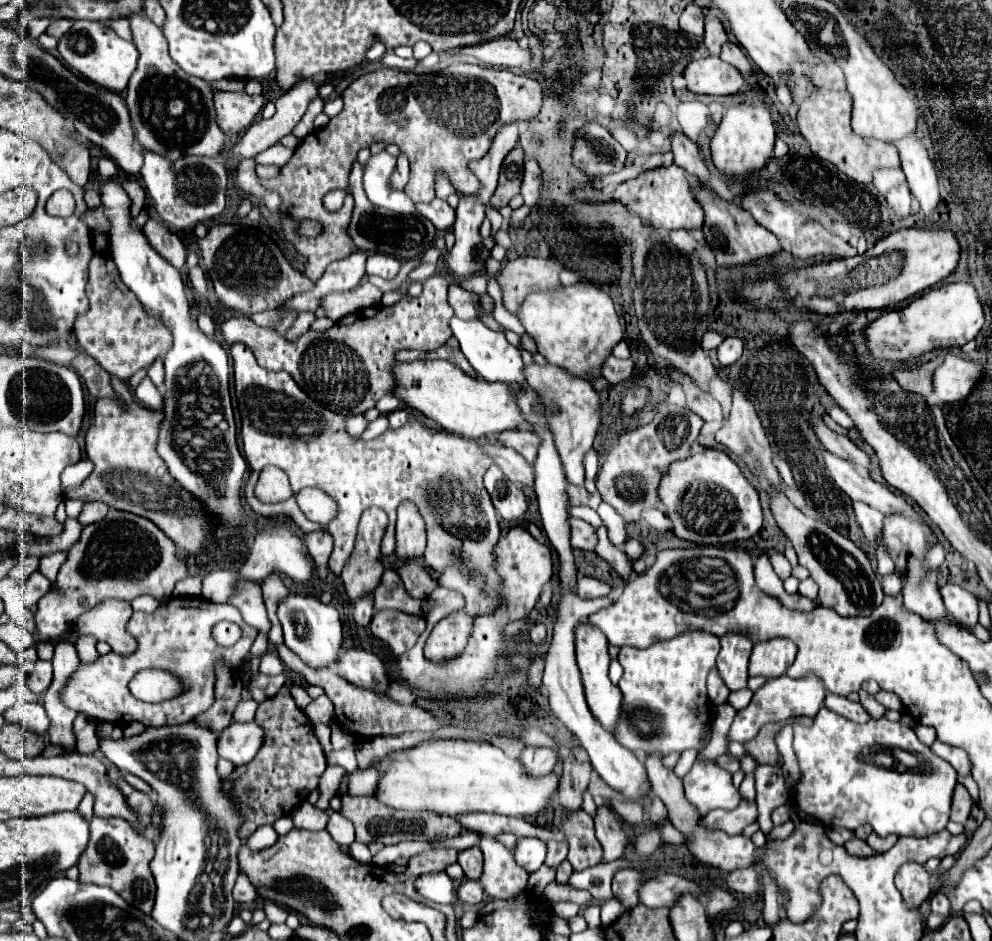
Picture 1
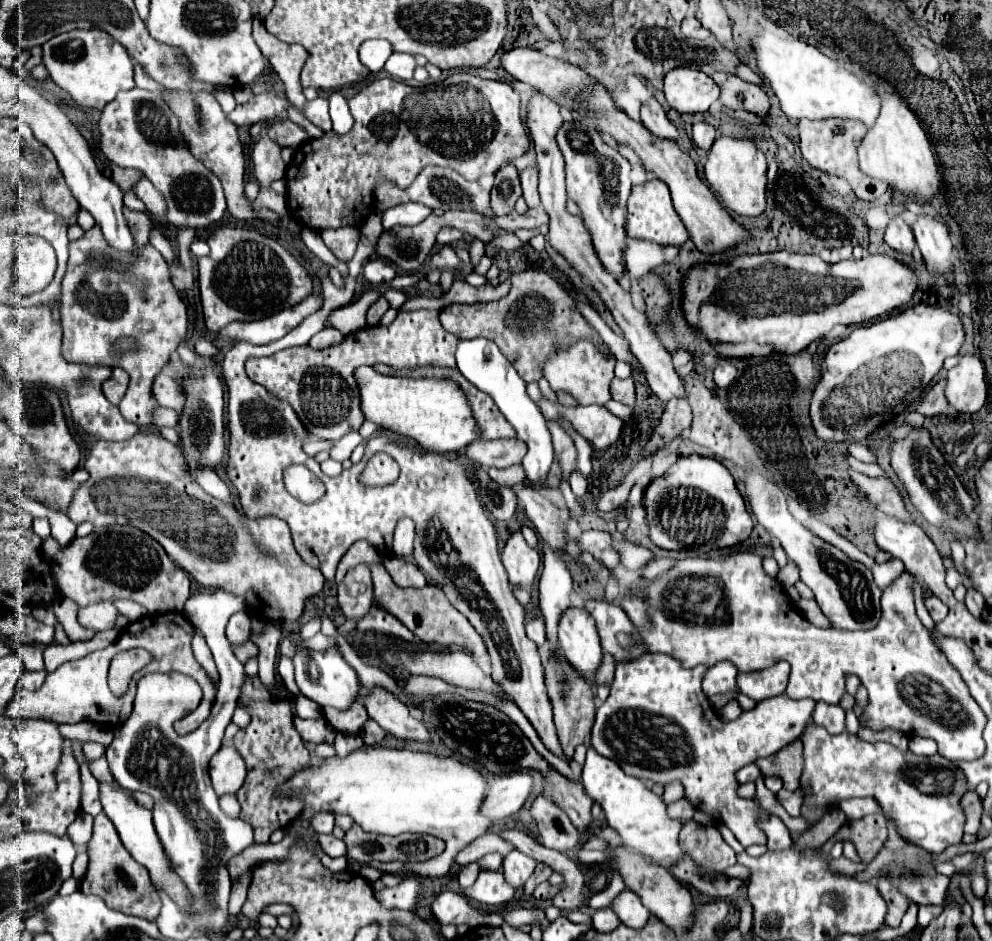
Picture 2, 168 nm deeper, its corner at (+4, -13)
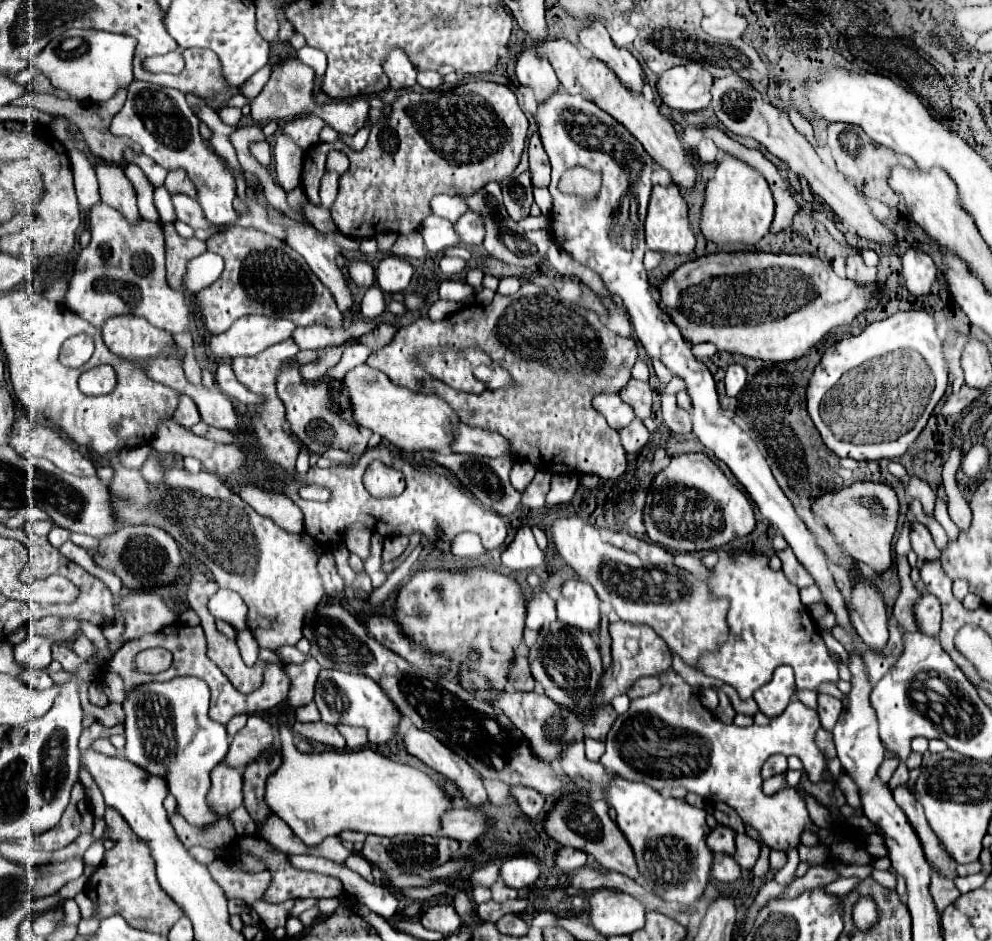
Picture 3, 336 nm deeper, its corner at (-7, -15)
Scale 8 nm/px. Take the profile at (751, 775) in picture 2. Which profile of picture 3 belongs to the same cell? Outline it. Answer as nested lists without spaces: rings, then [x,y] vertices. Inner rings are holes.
[[[775,755],[775,757],[769,757],[761,769],[761,777],[763,779],[769,779],[773,775],[781,775],[787,771],[787,757],[785,755]]]

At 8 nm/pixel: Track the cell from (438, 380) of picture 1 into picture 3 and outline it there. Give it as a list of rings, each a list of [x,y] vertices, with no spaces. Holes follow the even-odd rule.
[[[365,363],[345,375],[349,387],[353,413],[359,425],[379,433],[387,443],[401,451],[445,451],[455,441],[455,423],[459,417],[455,409],[435,393],[411,391],[409,387],[391,383],[383,371],[375,371]]]

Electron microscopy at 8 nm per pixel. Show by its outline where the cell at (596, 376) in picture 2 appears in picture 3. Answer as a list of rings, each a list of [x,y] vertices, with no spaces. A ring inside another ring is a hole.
[[[597,393],[593,397],[593,407],[607,419],[613,429],[627,427],[635,419],[635,413],[619,399],[619,393]]]

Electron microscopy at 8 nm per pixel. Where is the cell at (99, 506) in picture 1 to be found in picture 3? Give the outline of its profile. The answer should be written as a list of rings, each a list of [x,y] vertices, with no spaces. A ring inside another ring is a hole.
[[[73,533],[73,535],[71,535],[71,541],[73,541],[73,543],[77,543],[77,545],[81,545],[81,547],[85,547],[89,556],[94,555],[90,550],[96,550],[98,545],[97,539],[93,539],[91,536],[85,534],[77,535]]]

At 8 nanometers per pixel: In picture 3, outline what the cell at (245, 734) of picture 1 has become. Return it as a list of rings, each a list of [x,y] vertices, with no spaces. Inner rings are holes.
[[[219,763],[215,771],[211,771],[211,791],[207,801],[213,811],[221,815],[229,815],[235,807],[243,803],[243,775],[239,769]]]

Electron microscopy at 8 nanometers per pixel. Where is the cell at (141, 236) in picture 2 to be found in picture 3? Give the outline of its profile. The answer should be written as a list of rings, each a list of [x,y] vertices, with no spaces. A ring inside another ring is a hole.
[[[99,165],[97,169],[101,201],[115,207],[131,225],[141,221],[137,207],[137,191],[133,183],[125,177],[119,165]]]

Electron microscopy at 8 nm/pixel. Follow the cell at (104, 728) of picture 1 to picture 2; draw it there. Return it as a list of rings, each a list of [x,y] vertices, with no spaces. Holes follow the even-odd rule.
[[[86,742],[83,744],[84,756],[89,759],[99,759],[106,752],[106,747],[95,742]]]

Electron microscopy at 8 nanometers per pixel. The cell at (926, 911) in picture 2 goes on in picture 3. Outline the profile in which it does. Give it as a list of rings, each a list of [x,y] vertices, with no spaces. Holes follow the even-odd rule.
[[[933,873],[931,875],[931,897],[935,901],[935,907],[937,907],[937,913],[941,913],[947,905],[951,905],[957,897],[959,897],[959,889],[955,887],[953,881],[941,877],[939,873]]]

